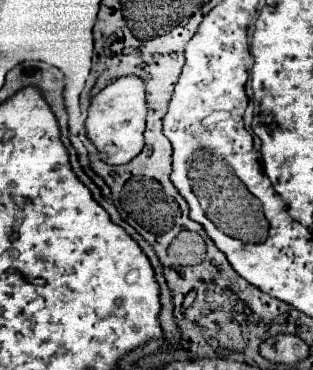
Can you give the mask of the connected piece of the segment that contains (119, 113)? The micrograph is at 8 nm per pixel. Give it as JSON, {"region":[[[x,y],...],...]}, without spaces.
{"region":[[[126,75],[112,81],[92,99],[86,117],[86,137],[96,145],[104,163],[124,165],[142,151],[146,111],[148,109],[146,109],[144,83],[134,75]]]}

